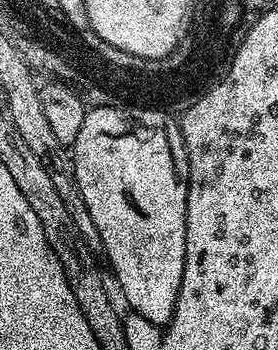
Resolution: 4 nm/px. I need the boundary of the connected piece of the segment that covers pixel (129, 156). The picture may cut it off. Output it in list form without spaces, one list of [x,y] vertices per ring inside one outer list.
[[[93,106],[85,113],[82,132],[78,132],[78,140],[70,148],[78,192],[86,200],[91,229],[96,229],[104,245],[104,254],[128,301],[127,309],[161,328],[172,321],[182,288],[188,211],[188,187],[181,171],[172,168],[170,152],[174,142],[168,138],[170,132],[162,128],[162,120],[146,112],[130,112],[122,106]]]

